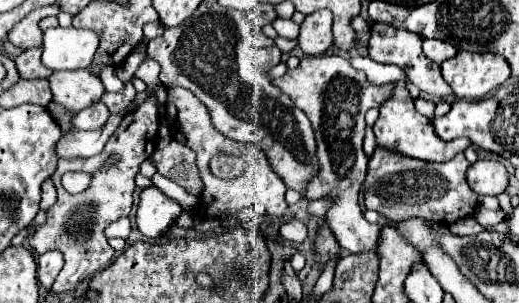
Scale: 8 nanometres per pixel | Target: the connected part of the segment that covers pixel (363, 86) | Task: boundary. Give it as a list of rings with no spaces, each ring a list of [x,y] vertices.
[[[319,55],[303,57],[297,69],[287,69],[279,79],[273,79],[279,89],[295,101],[295,105],[311,119],[317,139],[317,155],[321,169],[309,181],[305,191],[307,199],[329,199],[333,205],[327,211],[327,225],[335,233],[343,251],[361,253],[377,247],[379,225],[365,221],[357,195],[367,171],[367,155],[363,153],[363,135],[365,135],[365,113],[371,107],[379,107],[391,97],[393,85],[371,85],[365,79],[363,71],[357,71],[349,65],[349,59],[343,55]]]

